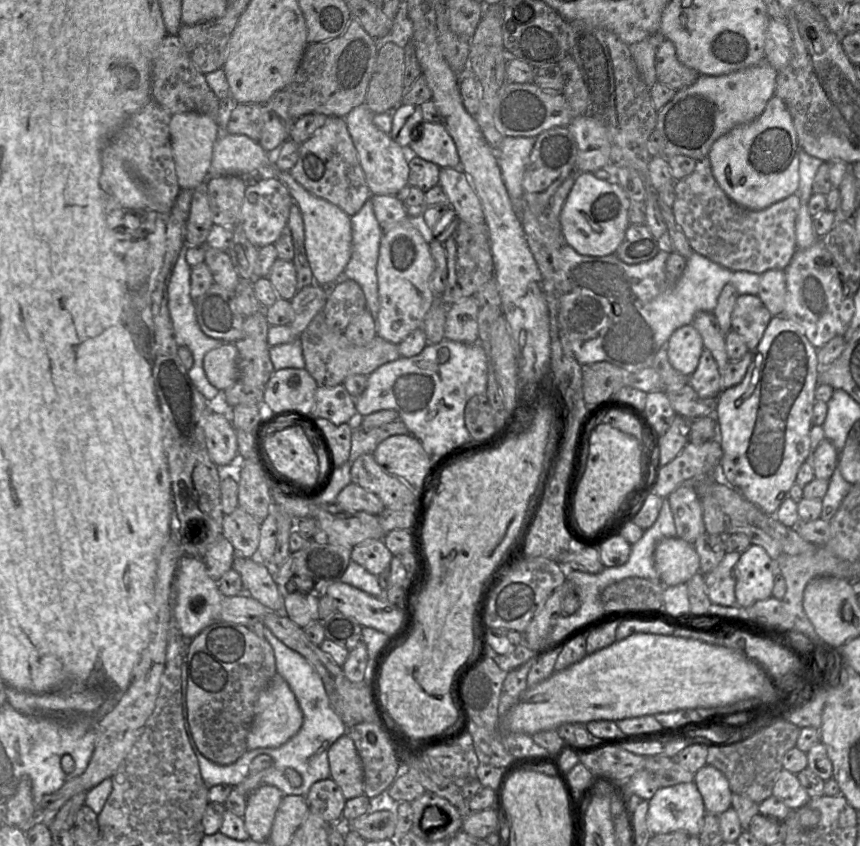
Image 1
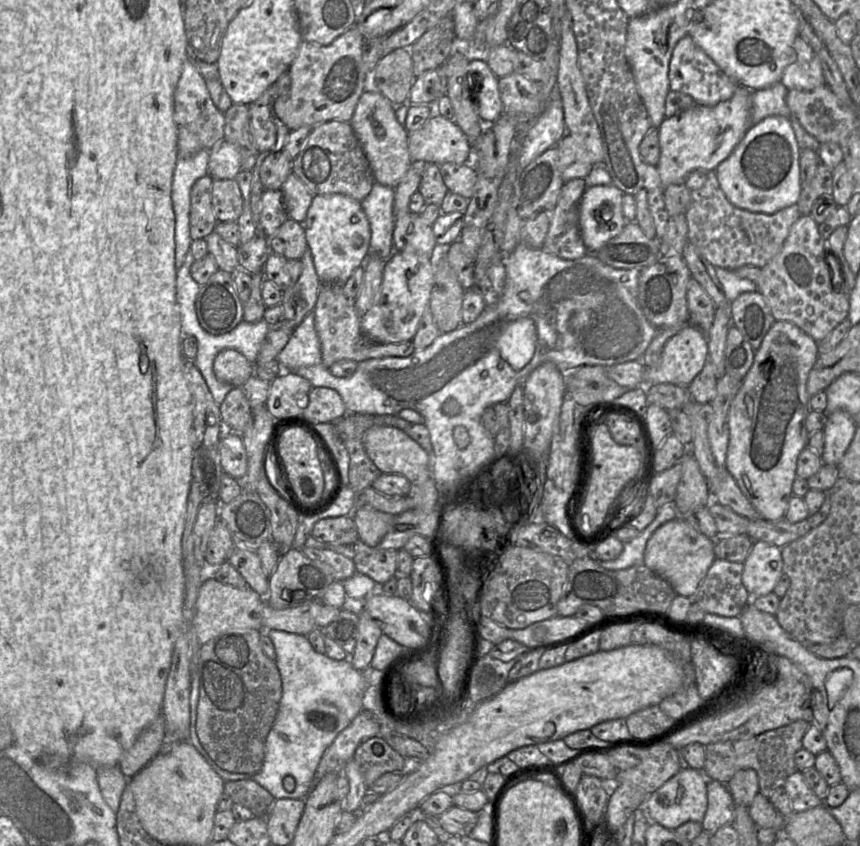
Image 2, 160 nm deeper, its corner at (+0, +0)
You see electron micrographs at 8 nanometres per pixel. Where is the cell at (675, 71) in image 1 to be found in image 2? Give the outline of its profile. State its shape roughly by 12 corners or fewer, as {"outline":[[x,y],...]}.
{"outline":[[688,35],[672,52],[670,90],[705,106],[738,87]]}

